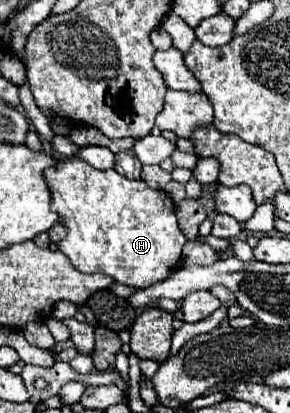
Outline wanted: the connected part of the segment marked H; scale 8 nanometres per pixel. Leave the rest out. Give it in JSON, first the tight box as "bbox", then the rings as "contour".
{"bbox":[45,158,187,288],"contour":[[[79,158],[57,160],[55,168],[45,170],[47,186],[53,192],[53,206],[59,214],[59,222],[69,230],[67,238],[59,242],[59,250],[71,260],[71,264],[83,274],[107,274],[115,278],[119,284],[127,284],[133,288],[147,288],[159,280],[165,280],[171,270],[181,264],[181,248],[187,242],[183,236],[175,212],[173,202],[163,190],[149,188],[143,180],[129,180],[117,174],[113,168],[95,170],[87,166]]]}

